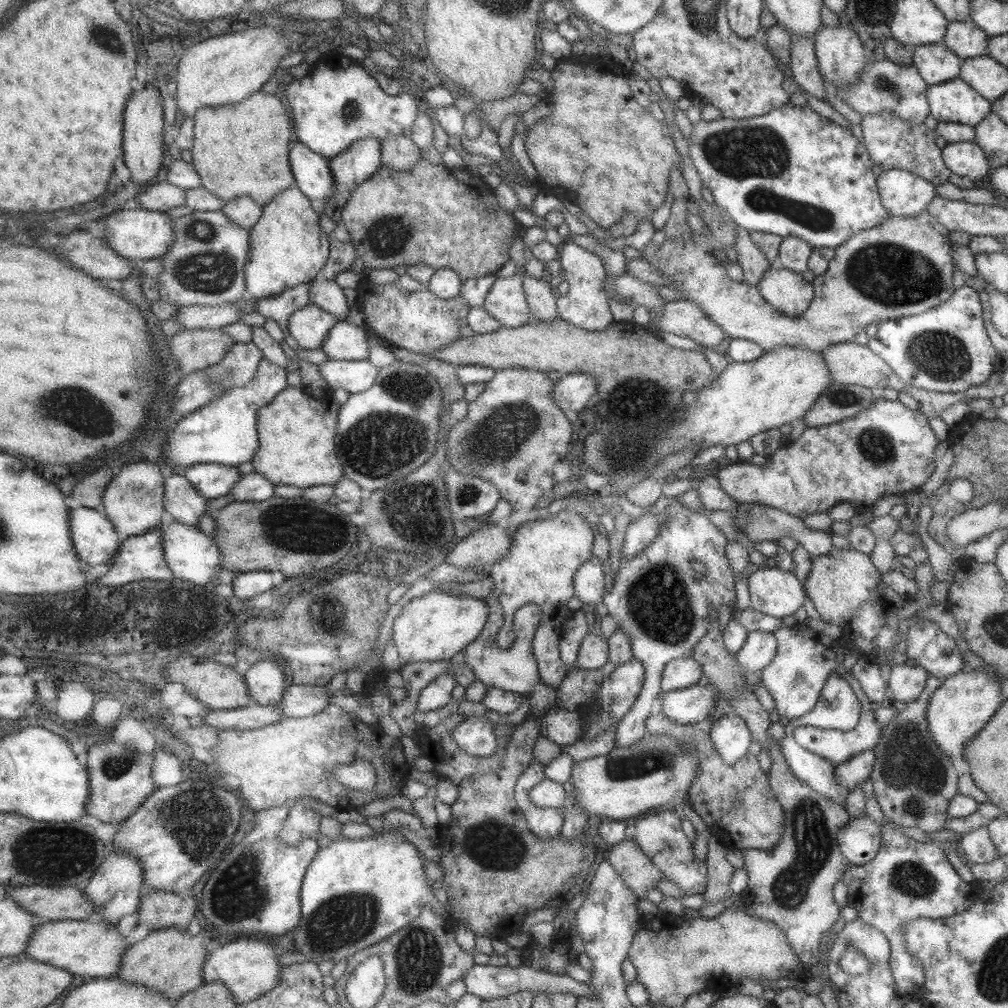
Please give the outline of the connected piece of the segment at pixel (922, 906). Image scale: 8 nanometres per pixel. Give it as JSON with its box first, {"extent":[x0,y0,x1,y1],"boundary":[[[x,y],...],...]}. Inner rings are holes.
{"extent":[839,815,975,995],"boundary":[[[883,815],[880,847],[867,864],[853,866],[841,874],[839,882],[847,889],[847,905],[857,912],[864,924],[883,934],[890,947],[888,969],[902,995],[919,989],[924,981],[920,962],[905,950],[899,929],[913,919],[949,917],[968,910],[975,900],[973,886],[963,882],[953,870],[937,842],[923,843],[903,835],[896,824]]]}

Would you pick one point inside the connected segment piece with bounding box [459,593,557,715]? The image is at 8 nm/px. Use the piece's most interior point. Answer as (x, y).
(514, 669)

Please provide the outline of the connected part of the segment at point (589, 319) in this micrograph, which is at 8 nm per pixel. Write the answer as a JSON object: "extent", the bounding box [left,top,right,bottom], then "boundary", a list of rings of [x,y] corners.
{"extent":[556,242,612,331],"boundary":[[[567,242],[559,248],[557,258],[560,262],[560,276],[568,284],[567,294],[557,295],[556,316],[561,320],[589,331],[603,330],[612,323],[607,307],[608,298],[602,289],[602,280],[606,276],[599,255],[583,249],[573,242]]]}

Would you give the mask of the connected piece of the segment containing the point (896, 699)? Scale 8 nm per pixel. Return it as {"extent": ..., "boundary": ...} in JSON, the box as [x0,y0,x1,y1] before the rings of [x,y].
{"extent":[886,663,928,705],"boundary":[[[904,663],[891,666],[886,682],[891,690],[894,705],[904,705],[915,700],[925,690],[923,687],[928,677],[927,670],[918,666],[905,665]]]}

